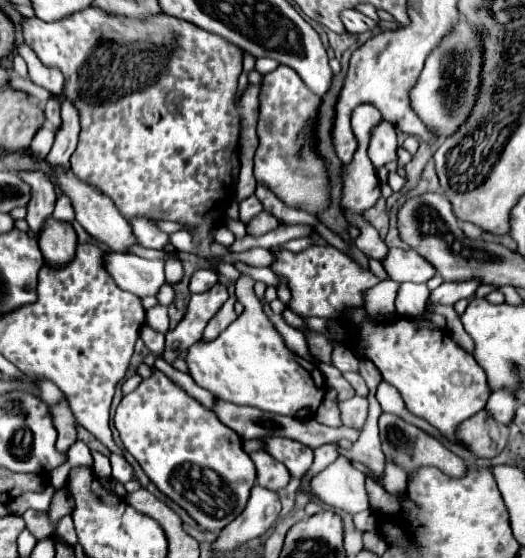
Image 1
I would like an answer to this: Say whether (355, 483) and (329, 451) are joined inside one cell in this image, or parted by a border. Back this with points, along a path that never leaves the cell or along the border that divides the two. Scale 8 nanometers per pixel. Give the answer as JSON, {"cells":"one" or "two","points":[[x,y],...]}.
{"cells":"two","points":[[317,499],[318,495],[313,491],[313,488],[310,488],[310,480],[313,480],[313,477],[316,477],[331,463],[334,463],[339,456]]}

